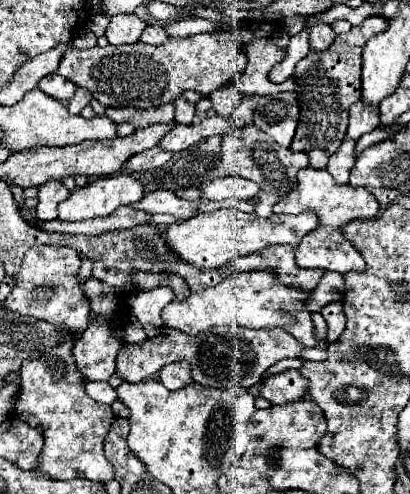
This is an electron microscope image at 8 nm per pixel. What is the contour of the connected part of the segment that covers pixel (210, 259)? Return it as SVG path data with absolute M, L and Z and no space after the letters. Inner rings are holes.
M219 209L213 213L201 213L183 223L175 223L165 231L167 245L187 263L201 269L217 269L235 257L245 257L257 253L271 245L293 245L297 247L301 239L319 227L319 217L313 211L299 215L271 215L267 219L239 211L239 209Z

